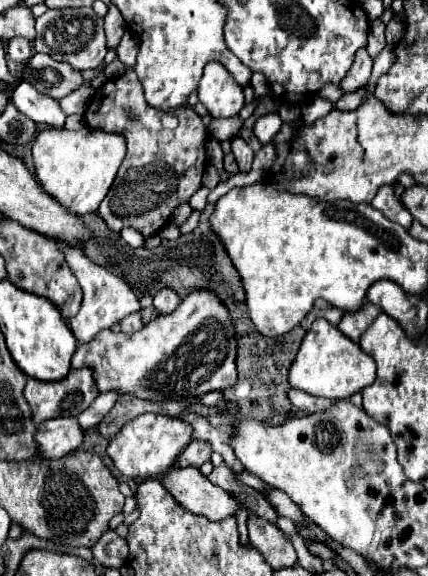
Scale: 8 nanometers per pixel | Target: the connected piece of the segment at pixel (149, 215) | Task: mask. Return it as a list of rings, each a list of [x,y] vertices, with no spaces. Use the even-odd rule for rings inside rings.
[[[127,70],[119,78],[109,78],[93,94],[85,112],[87,126],[113,130],[127,138],[127,156],[111,190],[99,206],[99,214],[109,230],[121,232],[123,228],[135,228],[143,238],[151,238],[167,224],[173,210],[189,202],[189,198],[201,188],[201,178],[209,162],[205,150],[209,132],[193,108],[183,106],[173,110],[173,114],[177,116],[177,128],[169,130],[161,122],[165,112],[145,102],[133,70]]]

